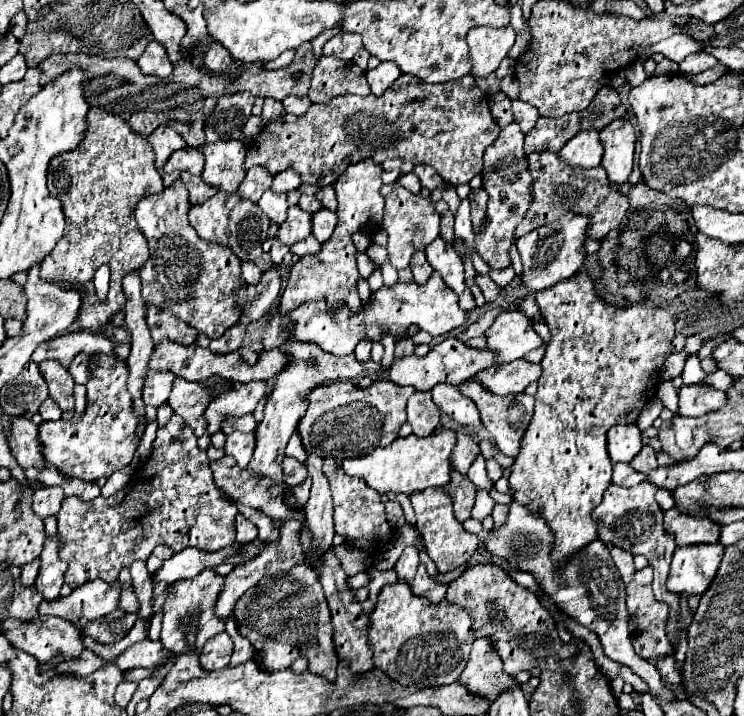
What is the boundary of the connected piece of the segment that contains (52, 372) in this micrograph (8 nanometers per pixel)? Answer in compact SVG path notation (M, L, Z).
M46 360L44 364L38 364L40 372L48 384L50 398L60 406L62 412L72 410L75 405L72 388L75 386L73 378L66 368L57 360Z

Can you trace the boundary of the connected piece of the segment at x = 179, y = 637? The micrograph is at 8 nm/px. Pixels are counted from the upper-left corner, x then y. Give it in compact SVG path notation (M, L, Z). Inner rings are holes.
M204 568L204 572L200 572L196 578L192 580L182 580L182 582L174 582L168 586L168 594L162 606L162 634L160 634L160 642L180 654L180 652L196 652L200 654L204 644L214 638L216 634L224 632L224 622L216 616L216 602L220 596L220 588L224 584L224 576L216 574L214 568ZM188 626L196 626L196 642L194 646L188 644L186 634L188 634Z

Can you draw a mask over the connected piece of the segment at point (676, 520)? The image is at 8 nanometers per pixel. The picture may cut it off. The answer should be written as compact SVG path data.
M674 508L664 512L664 528L674 534L678 546L688 544L718 544L722 526L710 518L692 518L678 514Z

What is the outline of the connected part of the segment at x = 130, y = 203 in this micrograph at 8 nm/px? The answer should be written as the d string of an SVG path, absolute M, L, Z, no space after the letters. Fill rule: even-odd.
M92 108L86 116L86 132L82 142L76 150L64 152L60 156L52 158L52 164L48 168L48 190L52 196L56 196L62 202L62 212L66 218L66 230L64 236L56 242L54 250L40 262L40 278L52 284L74 284L82 292L82 306L78 310L78 324L84 330L100 332L114 314L118 314L124 308L124 292L122 292L122 278L128 272L140 270L150 252L148 242L144 240L144 234L138 230L138 224L134 220L136 204L152 194L158 194L164 190L162 176L154 166L152 160L152 146L146 142L146 138L134 134L126 122L122 122L118 116L112 116L108 112L102 112L100 108ZM102 266L110 266L110 292L106 302L98 302L94 294L92 276Z

